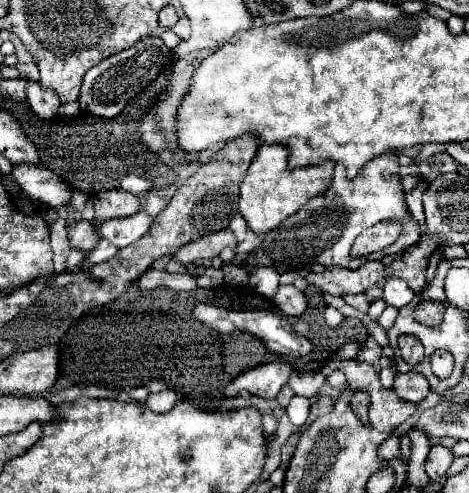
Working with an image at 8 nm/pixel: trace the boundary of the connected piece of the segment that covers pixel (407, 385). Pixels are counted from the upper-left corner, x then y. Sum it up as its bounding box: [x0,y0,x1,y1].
[394,374,430,402]

